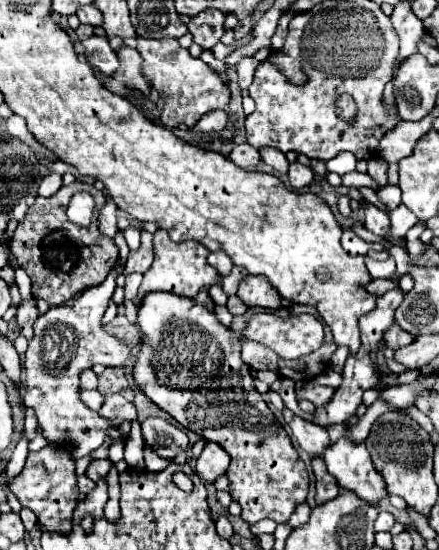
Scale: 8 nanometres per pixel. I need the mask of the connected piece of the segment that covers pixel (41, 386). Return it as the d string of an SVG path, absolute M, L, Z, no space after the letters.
M119 258L106 281L92 289L86 289L84 295L74 301L74 305L50 307L44 315L38 315L38 319L34 321L34 337L28 343L24 359L24 405L36 411L38 423L44 429L44 437L48 439L48 443L68 441L74 445L74 459L80 459L98 449L106 441L108 431L114 427L108 419L102 419L100 413L88 409L78 399L76 391L80 389L78 373L82 369L96 363L118 365L116 357L120 357L120 365L124 365L132 355L132 347L126 341L106 333L106 329L102 327L102 317L108 307L108 299L114 293L116 277L123 272L124 267L125 261Z

